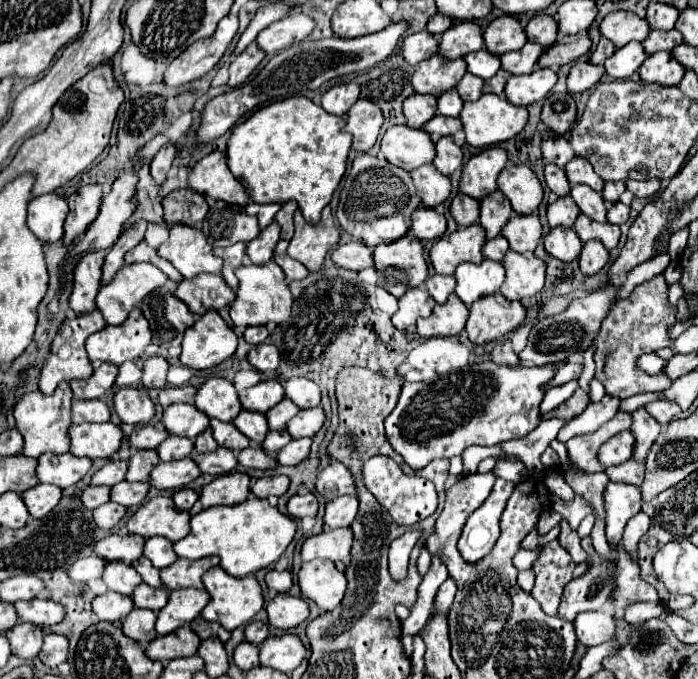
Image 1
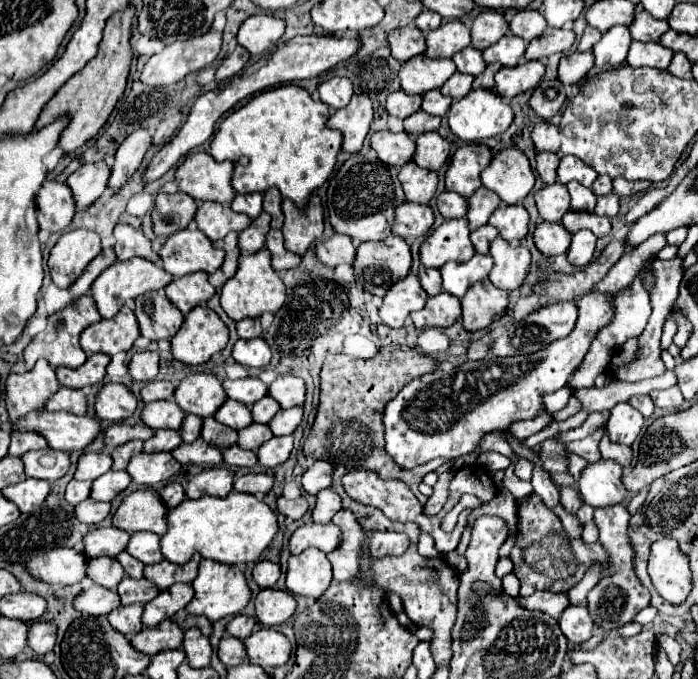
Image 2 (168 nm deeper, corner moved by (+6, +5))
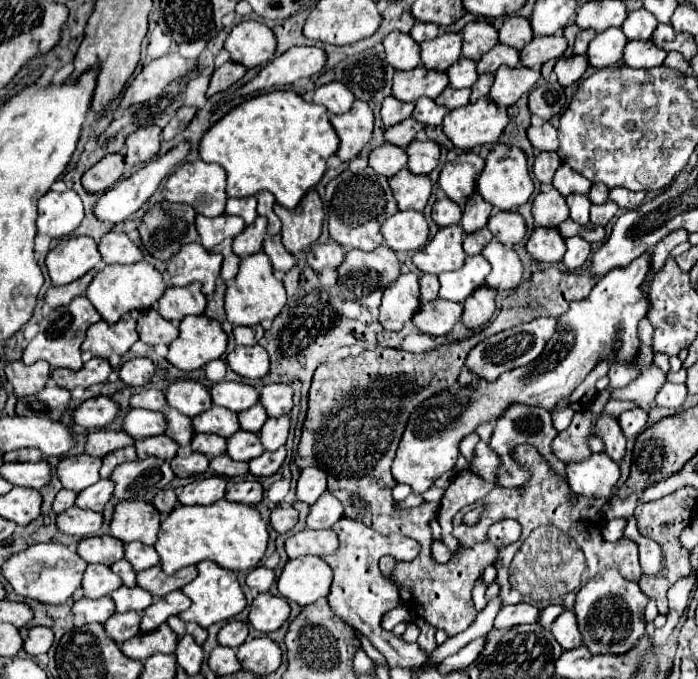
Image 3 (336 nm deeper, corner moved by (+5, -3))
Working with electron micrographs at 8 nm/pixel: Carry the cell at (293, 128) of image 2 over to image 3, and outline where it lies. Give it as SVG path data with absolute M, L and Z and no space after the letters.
M271 91L243 101L219 119L201 139L199 153L205 163L217 163L227 171L229 197L271 191L279 205L295 209L305 193L323 179L327 159L335 155L337 147L339 137L323 105L307 103L295 91Z

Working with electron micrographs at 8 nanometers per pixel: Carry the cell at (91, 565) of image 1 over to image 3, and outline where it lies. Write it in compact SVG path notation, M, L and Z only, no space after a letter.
M39 543L39 545L31 545L29 549L17 555L11 555L1 571L3 577L11 583L11 587L19 595L37 599L47 605L61 605L81 587L81 577L85 573L85 567L87 563L77 553L69 551L65 545Z

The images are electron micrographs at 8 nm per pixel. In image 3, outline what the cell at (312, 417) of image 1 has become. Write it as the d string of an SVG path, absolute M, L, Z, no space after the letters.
M281 415L281 417L269 417L267 423L261 429L261 443L267 451L277 451L281 445L285 445L289 437L289 427L291 427L291 417Z

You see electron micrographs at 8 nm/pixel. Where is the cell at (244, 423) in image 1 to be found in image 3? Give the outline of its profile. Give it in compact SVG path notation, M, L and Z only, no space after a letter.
M213 405L213 409L201 413L199 417L193 417L193 427L199 433L215 433L225 439L241 429L239 421L237 421L237 413L233 413L231 409L225 409L225 407L217 407L217 405Z

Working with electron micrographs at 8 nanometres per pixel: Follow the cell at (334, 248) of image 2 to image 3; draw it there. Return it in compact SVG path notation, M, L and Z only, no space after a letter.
M327 241L323 245L313 245L307 263L313 271L323 271L323 269L339 269L339 265L345 261L345 249L337 245L335 241Z

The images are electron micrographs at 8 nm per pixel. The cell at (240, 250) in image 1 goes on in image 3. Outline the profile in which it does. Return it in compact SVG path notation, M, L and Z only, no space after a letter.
M225 239L223 243L221 243L221 253L223 253L223 267L221 267L221 279L225 281L225 283L231 283L235 277L237 277L237 273L239 273L239 263L241 263L241 259L233 253L233 249L231 249L231 243L233 243L233 239Z

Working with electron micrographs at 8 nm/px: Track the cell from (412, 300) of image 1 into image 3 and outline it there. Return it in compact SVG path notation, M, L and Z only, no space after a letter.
M403 273L389 289L383 293L379 307L379 323L387 331L399 331L405 321L417 313L419 301L419 279L415 273Z

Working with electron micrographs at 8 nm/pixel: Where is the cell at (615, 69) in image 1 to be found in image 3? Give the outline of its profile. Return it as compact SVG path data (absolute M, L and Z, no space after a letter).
M607 29L599 33L589 43L589 63L595 69L607 69L613 67L623 59L623 49L627 45L627 37L621 33L621 29Z

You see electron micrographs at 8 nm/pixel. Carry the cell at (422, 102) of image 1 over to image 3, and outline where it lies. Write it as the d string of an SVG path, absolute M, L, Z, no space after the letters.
M387 97L383 101L383 109L381 109L381 117L383 117L383 123L387 127L411 117L415 109L415 103L403 103L403 101L397 101L395 97Z

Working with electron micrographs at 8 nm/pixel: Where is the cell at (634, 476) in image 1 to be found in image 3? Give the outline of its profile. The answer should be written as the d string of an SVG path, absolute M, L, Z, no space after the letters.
M599 417L595 423L595 435L603 441L603 453L609 453L613 461L621 461L625 457L625 435L613 417Z

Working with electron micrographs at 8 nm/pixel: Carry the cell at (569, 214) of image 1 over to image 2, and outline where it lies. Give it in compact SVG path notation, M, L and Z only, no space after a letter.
M544 185L540 191L536 191L534 199L544 221L560 221L562 215L570 211L570 195L566 185Z

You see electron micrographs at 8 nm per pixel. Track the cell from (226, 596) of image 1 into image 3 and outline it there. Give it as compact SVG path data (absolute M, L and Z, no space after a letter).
M201 561L197 565L197 571L199 571L199 575L189 585L183 587L183 593L191 599L191 607L179 615L183 621L195 621L207 629L215 623L229 621L231 617L235 617L237 613L241 613L245 609L247 601L245 601L241 587L239 587L237 575L233 571L213 565L213 561Z

